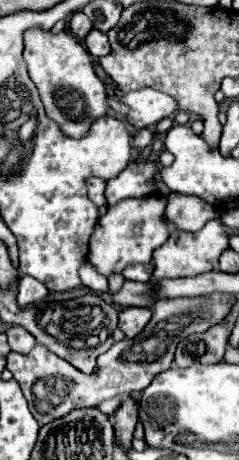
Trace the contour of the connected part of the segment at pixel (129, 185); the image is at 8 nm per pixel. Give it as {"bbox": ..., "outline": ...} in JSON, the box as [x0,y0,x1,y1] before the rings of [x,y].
{"bbox":[105,160,157,206],"outline":[[[135,160],[129,162],[125,170],[121,170],[121,174],[117,174],[117,178],[107,180],[107,188],[105,188],[105,198],[107,204],[113,206],[125,198],[147,198],[151,196],[153,186],[155,186],[155,176],[157,176],[157,162],[149,162],[149,160]]]}

